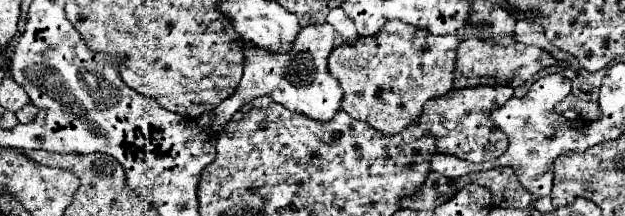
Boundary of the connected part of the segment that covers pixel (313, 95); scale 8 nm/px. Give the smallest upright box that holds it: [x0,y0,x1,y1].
[214,24,342,130]

